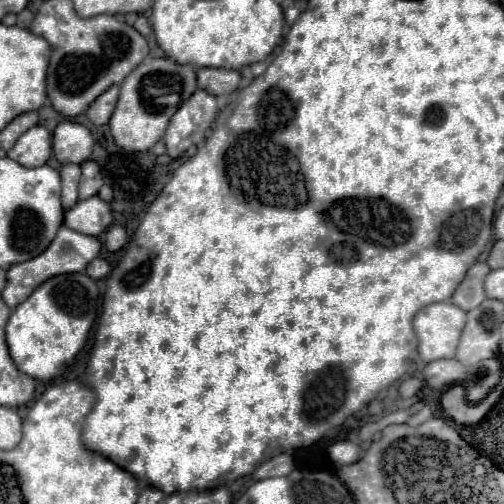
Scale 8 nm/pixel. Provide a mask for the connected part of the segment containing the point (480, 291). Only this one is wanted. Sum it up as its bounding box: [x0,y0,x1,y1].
[450,262,490,310]

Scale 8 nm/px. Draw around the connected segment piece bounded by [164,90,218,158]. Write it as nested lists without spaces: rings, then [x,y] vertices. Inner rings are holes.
[[[196,90],[170,118],[164,142],[172,158],[182,156],[190,146],[200,144],[218,112],[216,96]]]

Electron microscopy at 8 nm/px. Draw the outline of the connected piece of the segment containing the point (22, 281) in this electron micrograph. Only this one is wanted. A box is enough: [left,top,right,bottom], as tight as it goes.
[2,226,100,308]

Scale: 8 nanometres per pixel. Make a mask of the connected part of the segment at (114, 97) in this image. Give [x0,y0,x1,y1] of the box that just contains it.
[86,86,118,124]

